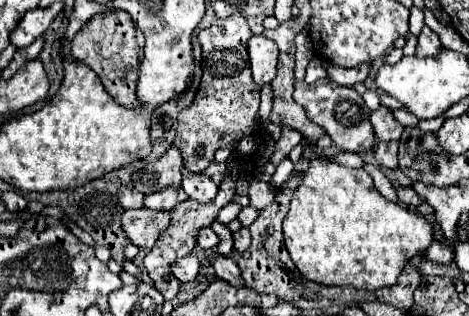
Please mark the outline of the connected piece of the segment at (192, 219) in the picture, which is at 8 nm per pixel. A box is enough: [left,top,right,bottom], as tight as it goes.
[143,178,235,300]

